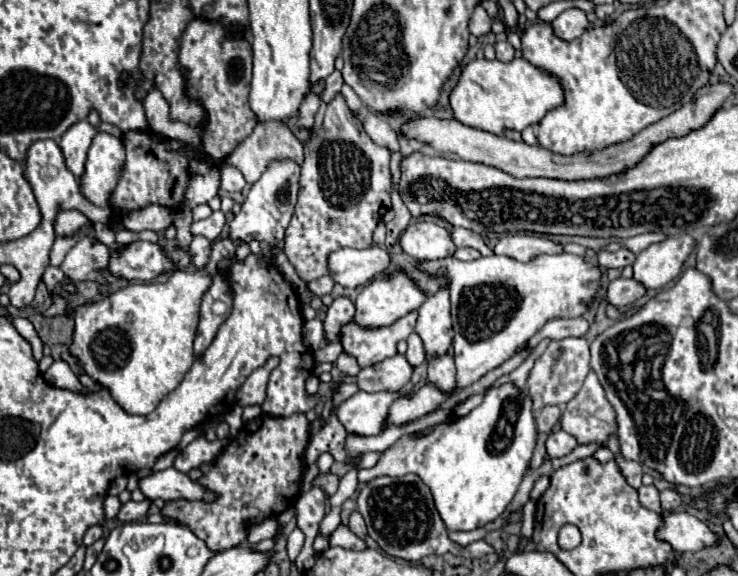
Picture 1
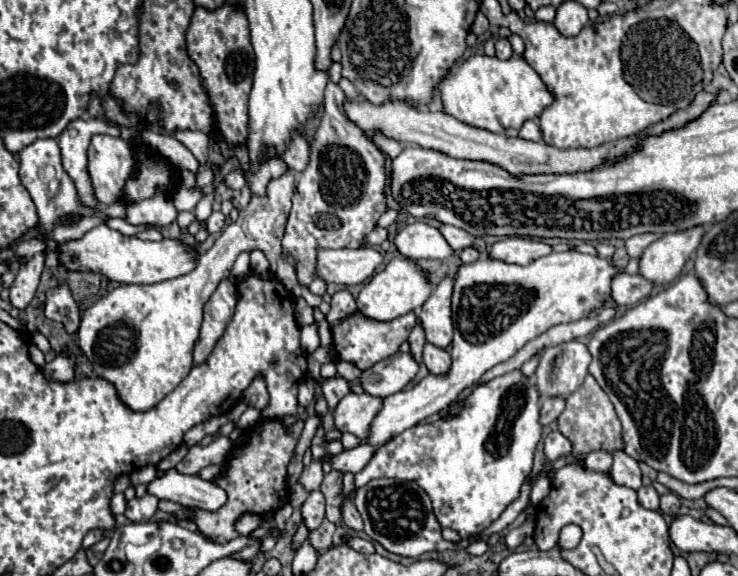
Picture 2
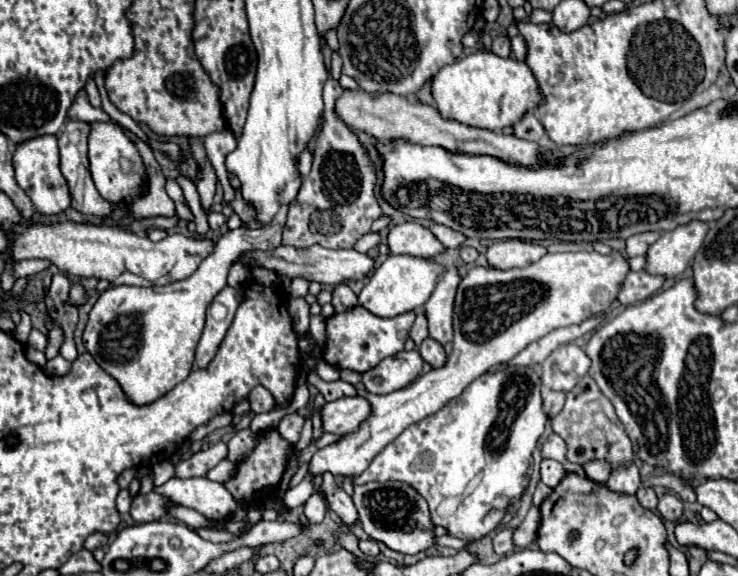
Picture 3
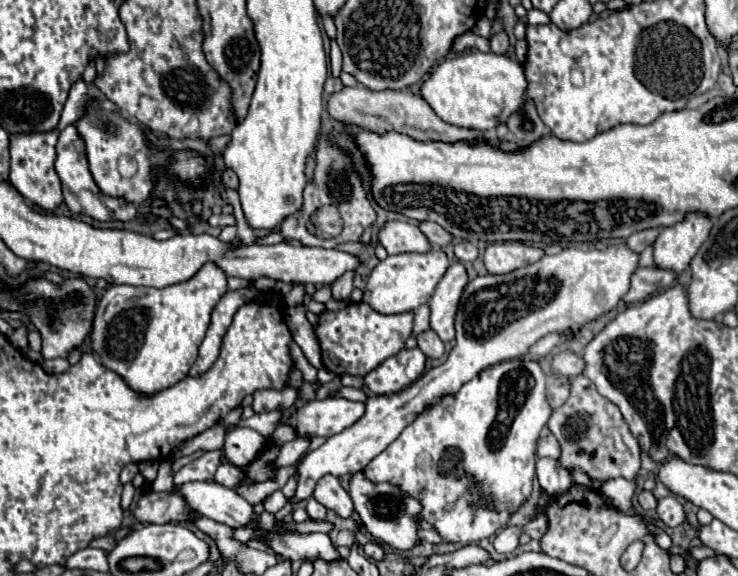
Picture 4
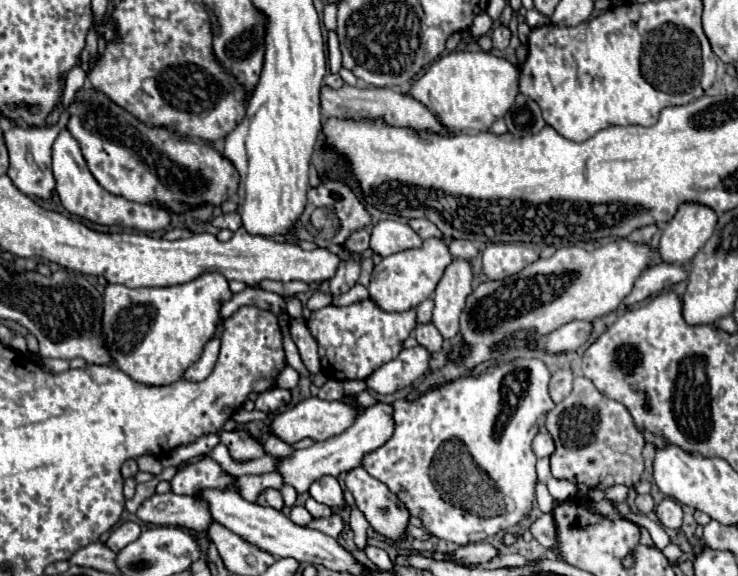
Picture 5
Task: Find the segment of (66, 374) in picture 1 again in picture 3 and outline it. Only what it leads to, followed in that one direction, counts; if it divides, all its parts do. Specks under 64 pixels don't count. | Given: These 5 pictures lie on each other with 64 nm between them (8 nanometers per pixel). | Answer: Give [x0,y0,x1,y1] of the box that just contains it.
[44,356,70,376]

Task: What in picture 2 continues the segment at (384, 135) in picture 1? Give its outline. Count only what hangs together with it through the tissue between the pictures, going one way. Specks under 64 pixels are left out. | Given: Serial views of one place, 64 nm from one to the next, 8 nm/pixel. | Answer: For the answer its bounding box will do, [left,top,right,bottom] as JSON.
[372,136,402,158]

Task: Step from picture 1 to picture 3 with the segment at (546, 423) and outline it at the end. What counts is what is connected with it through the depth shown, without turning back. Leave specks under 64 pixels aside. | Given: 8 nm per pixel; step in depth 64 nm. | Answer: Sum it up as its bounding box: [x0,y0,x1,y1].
[542,386,566,416]

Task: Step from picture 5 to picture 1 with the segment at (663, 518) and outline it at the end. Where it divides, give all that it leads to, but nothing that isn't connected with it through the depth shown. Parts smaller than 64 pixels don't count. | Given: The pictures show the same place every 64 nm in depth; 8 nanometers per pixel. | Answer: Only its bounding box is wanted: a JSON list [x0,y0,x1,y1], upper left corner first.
[660,488,682,512]

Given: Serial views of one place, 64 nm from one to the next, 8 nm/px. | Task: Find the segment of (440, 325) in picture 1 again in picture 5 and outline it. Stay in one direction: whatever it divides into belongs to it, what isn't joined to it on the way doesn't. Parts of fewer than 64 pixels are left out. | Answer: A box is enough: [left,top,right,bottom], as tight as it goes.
[432,258,472,338]

